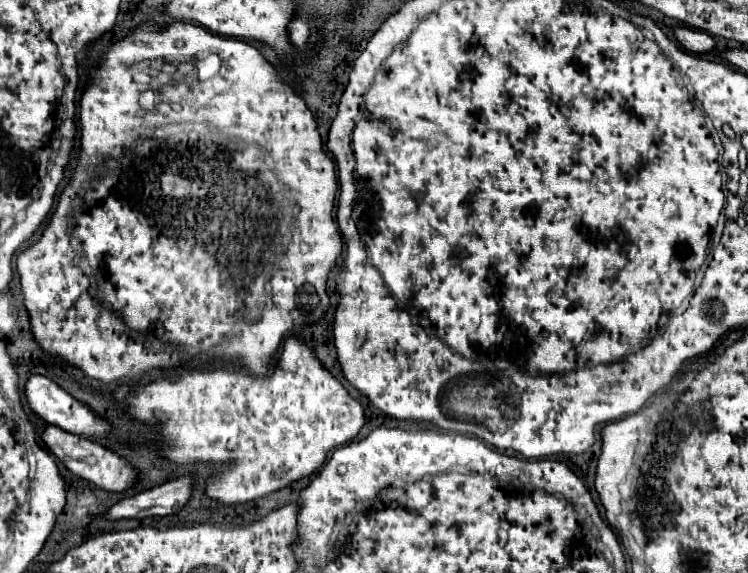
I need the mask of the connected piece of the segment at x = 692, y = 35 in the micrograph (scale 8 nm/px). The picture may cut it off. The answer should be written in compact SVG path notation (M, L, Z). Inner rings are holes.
M678 28L676 30L676 38L692 54L708 54L708 52L712 52L716 48L716 40L710 34L706 34L706 32Z

